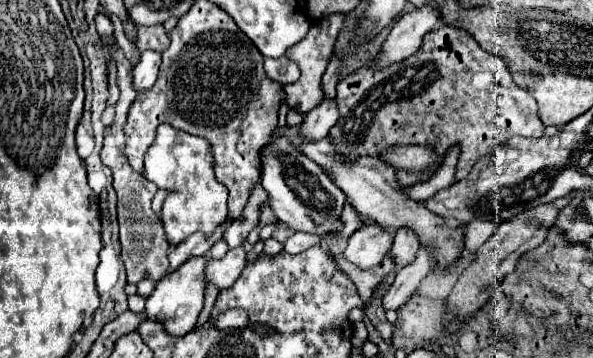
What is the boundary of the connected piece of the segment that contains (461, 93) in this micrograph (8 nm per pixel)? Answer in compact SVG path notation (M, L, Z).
M443 26L437 32L425 34L417 54L401 64L397 62L385 70L363 66L349 74L337 84L335 102L339 120L331 128L329 138L337 154L357 160L361 156L379 156L391 146L425 144L431 146L439 158L443 158L449 146L459 144L461 154L455 168L457 180L463 180L481 156L493 154L493 150L503 146L511 136L543 136L543 124L537 116L537 102L531 98L531 94L513 82L501 58L483 50L469 32L453 26Z

